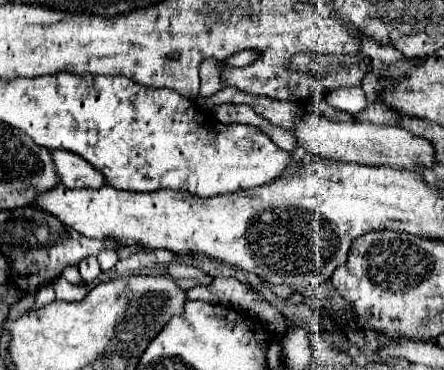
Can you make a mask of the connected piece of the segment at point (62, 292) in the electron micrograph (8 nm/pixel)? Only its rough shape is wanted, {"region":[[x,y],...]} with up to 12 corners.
{"region":[[63,277],[53,281],[57,301],[79,301],[87,287],[65,283]]}

